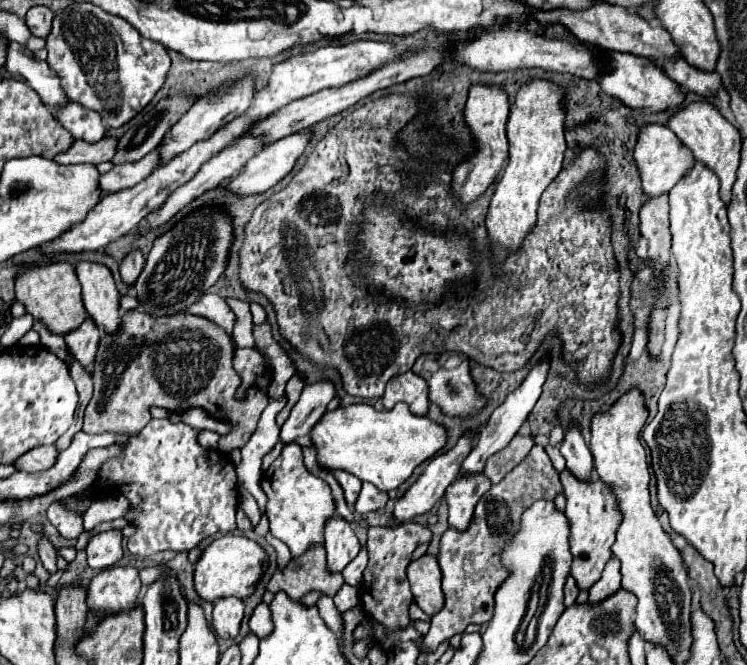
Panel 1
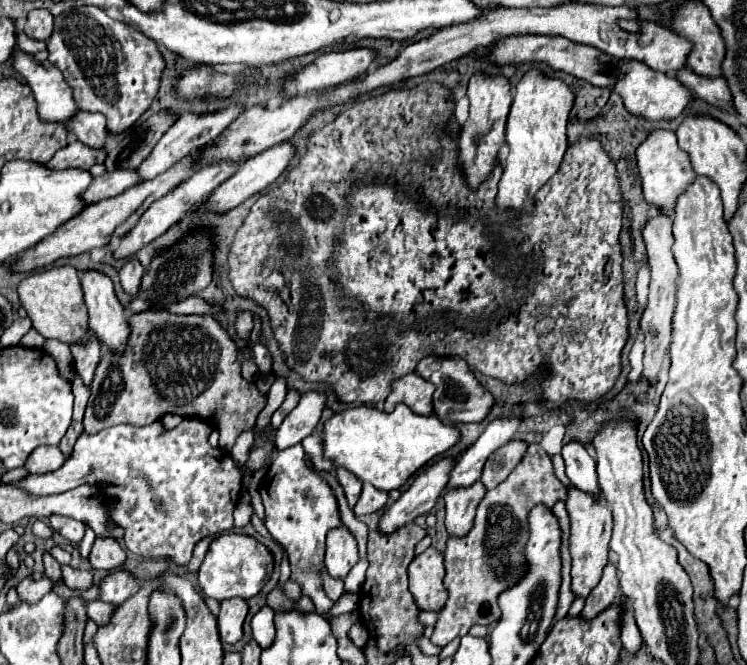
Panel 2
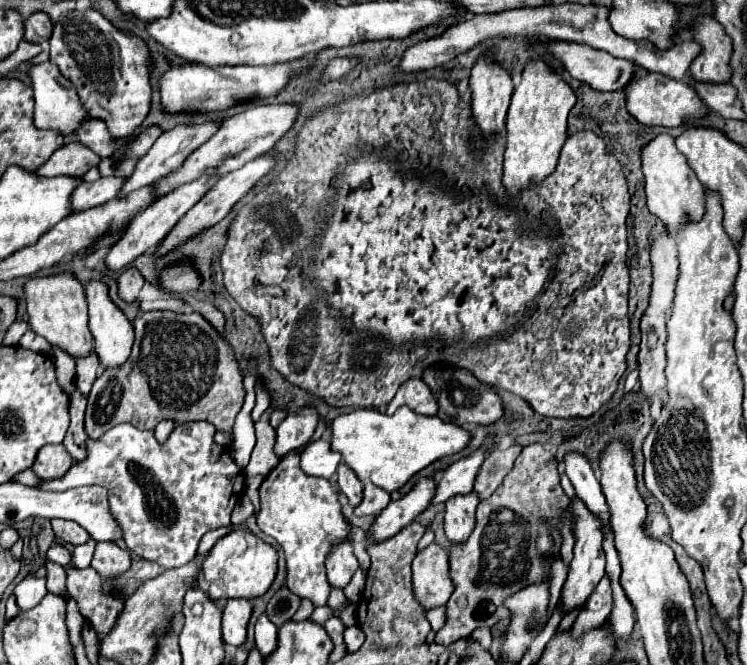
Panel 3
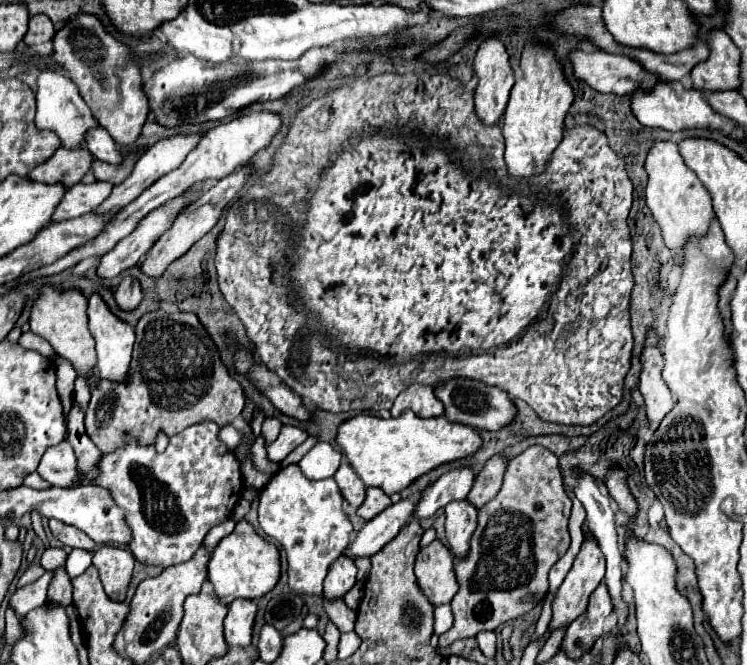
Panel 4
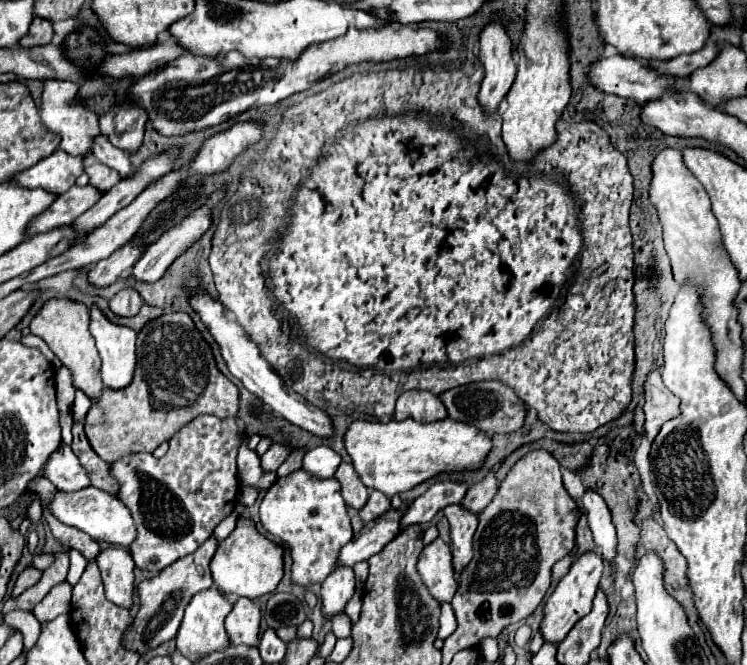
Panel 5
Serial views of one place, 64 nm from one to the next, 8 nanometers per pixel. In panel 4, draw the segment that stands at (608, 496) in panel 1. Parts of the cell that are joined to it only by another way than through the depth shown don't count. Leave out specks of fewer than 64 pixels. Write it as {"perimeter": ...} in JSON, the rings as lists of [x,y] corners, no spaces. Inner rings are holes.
{"perimeter":[[[590,536],[584,540],[582,550],[578,552],[568,576],[564,578],[562,586],[558,588],[554,600],[552,600],[552,620],[548,624],[548,630],[554,632],[558,628],[568,628],[580,614],[586,612],[588,608],[588,598],[590,594],[596,590],[596,586],[602,582],[604,578],[604,556],[600,552],[600,548],[596,548],[596,540],[592,540]]]}

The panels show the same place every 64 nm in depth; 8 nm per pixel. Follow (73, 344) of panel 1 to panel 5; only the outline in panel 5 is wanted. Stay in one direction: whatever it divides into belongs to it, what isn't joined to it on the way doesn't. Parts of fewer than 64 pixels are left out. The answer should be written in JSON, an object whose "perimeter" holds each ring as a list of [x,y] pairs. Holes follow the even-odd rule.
{"perimeter":[[[76,390],[76,400],[74,400],[74,408],[72,408],[72,416],[74,416],[74,422],[82,422],[82,420],[86,418],[86,414],[88,414],[90,406],[92,406],[90,398],[88,398],[84,392]]]}

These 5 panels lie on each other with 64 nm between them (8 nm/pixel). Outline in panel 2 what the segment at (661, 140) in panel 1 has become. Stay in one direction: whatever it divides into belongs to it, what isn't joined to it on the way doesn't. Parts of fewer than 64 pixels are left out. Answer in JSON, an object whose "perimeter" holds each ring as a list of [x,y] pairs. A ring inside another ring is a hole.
{"perimeter":[[[660,130],[660,132],[652,132],[652,136],[648,136],[640,144],[640,148],[636,150],[636,158],[638,158],[638,170],[640,170],[646,202],[654,206],[660,214],[672,218],[680,194],[684,194],[696,178],[696,174],[692,172],[692,166],[688,164],[688,154],[678,148],[674,132]]]}

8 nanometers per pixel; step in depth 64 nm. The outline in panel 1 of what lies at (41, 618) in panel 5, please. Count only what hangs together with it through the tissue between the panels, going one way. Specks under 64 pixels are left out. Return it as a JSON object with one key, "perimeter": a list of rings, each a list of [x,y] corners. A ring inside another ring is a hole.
{"perimeter":[[[42,538],[40,540],[40,544],[38,544],[38,554],[40,554],[40,560],[44,562],[44,568],[50,572],[50,574],[54,574],[58,568],[56,568],[56,552],[54,552],[54,546],[46,540],[46,538]]]}

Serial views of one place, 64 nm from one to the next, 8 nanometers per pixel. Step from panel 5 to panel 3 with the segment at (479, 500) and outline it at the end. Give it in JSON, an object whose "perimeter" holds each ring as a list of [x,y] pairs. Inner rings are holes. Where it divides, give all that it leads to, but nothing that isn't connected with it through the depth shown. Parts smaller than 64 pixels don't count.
{"perimeter":[[[510,446],[506,450],[496,448],[482,464],[476,482],[474,482],[474,492],[478,494],[480,500],[486,500],[492,496],[492,492],[502,484],[504,476],[510,472],[516,456],[520,454],[520,446]]]}

